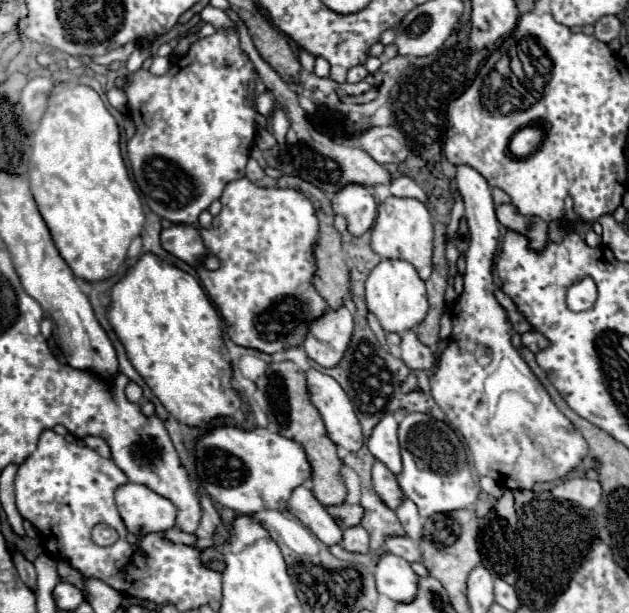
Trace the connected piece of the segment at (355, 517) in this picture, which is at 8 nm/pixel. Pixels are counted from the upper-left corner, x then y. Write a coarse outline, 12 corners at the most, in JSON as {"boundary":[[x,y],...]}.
{"boundary":[[360,504],[330,506],[328,512],[342,528],[360,524]]}

